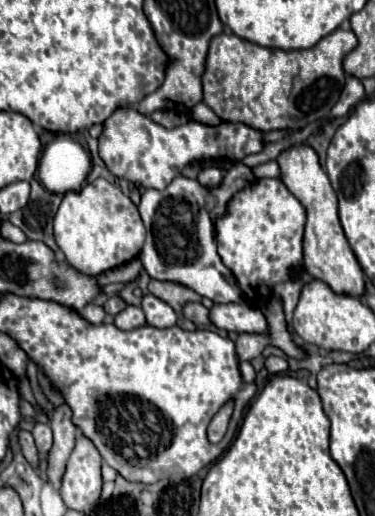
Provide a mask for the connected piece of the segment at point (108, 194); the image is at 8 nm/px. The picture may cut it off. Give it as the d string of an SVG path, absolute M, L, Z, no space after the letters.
M95 179L79 191L67 193L55 215L53 229L55 241L67 263L91 277L133 261L145 241L145 225L139 217L137 205L117 185L105 179Z

